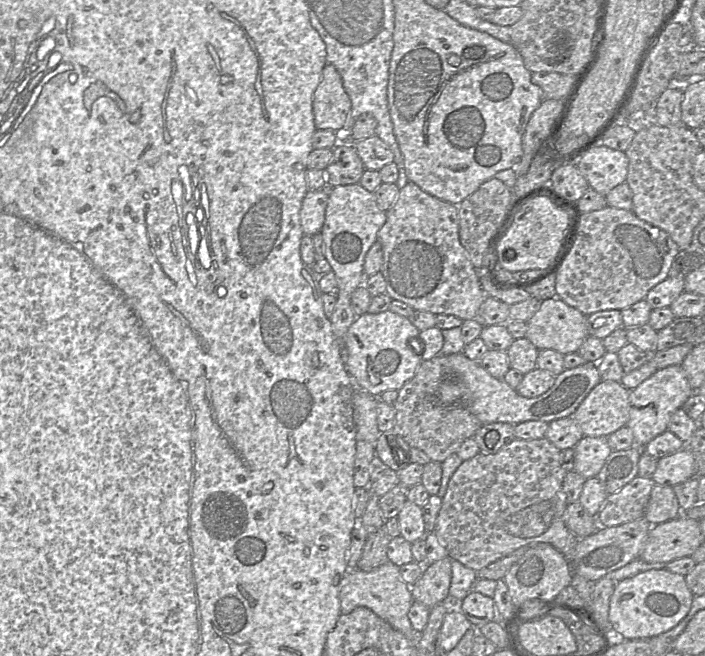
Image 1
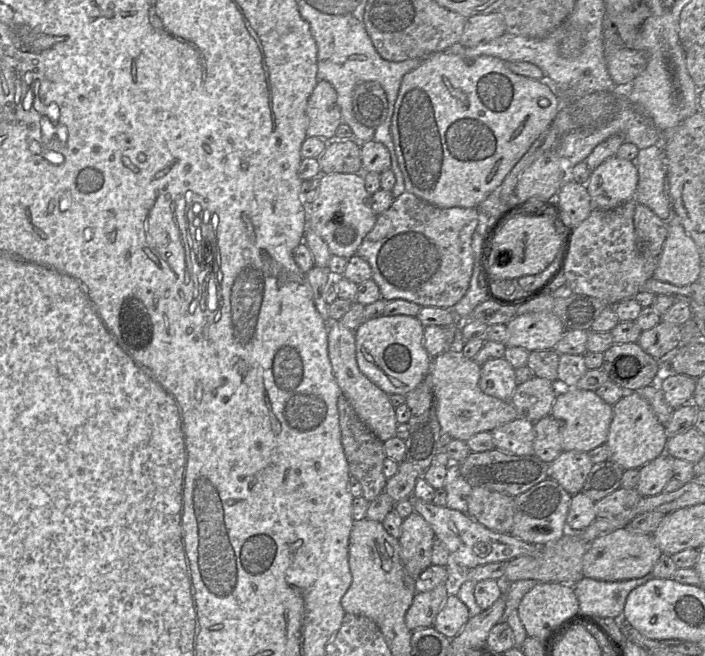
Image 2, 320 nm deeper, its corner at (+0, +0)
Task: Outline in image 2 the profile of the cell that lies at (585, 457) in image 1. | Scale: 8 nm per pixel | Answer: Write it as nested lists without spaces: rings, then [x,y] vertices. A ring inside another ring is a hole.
[[[562,451],[548,465],[548,478],[557,481],[571,496],[582,491],[586,478],[593,466],[588,453]]]

